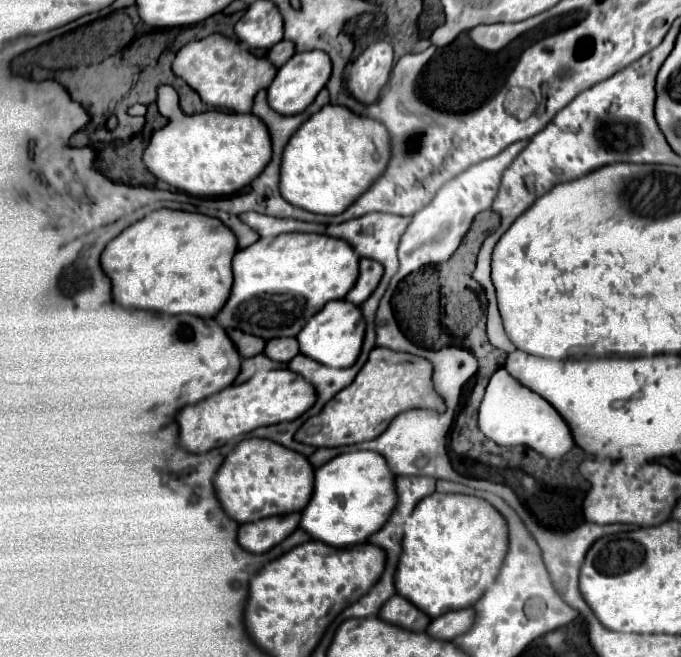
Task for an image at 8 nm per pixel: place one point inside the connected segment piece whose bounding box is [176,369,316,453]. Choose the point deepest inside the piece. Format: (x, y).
(270, 397)

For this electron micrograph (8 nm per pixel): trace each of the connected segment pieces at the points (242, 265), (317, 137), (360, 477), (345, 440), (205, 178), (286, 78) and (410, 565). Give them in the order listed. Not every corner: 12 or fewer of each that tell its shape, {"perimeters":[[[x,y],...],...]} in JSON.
{"perimeters":[[[314,233],[236,251],[214,317],[296,337],[356,283],[358,253]],[[324,105],[282,151],[280,195],[338,215],[384,173],[388,131]],[[342,453],[314,471],[300,529],[364,543],[392,513],[384,457]],[[374,347],[294,439],[370,441],[408,409],[444,411],[430,361]],[[170,85],[170,123],[142,161],[194,197],[232,195],[268,163],[258,117],[184,115]],[[296,53],[270,83],[268,105],[296,115],[330,77],[330,57]],[[484,499],[406,521],[396,593],[430,619],[474,605],[508,551]]]}

